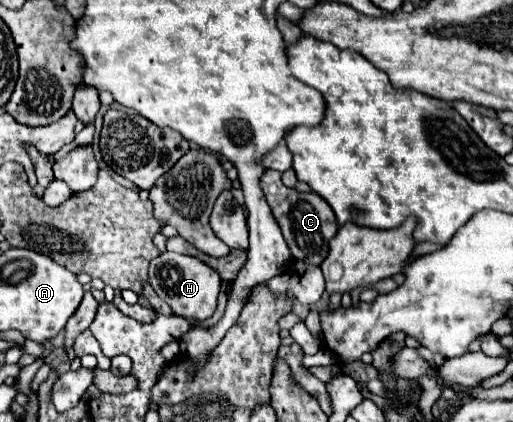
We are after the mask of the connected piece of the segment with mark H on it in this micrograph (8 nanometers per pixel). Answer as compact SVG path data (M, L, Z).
M164 251L156 259L150 261L148 281L154 287L154 291L158 293L158 297L162 301L166 301L170 305L170 309L180 317L204 321L204 319L210 319L212 313L216 311L216 299L220 293L222 279L216 269L206 265L198 257Z

